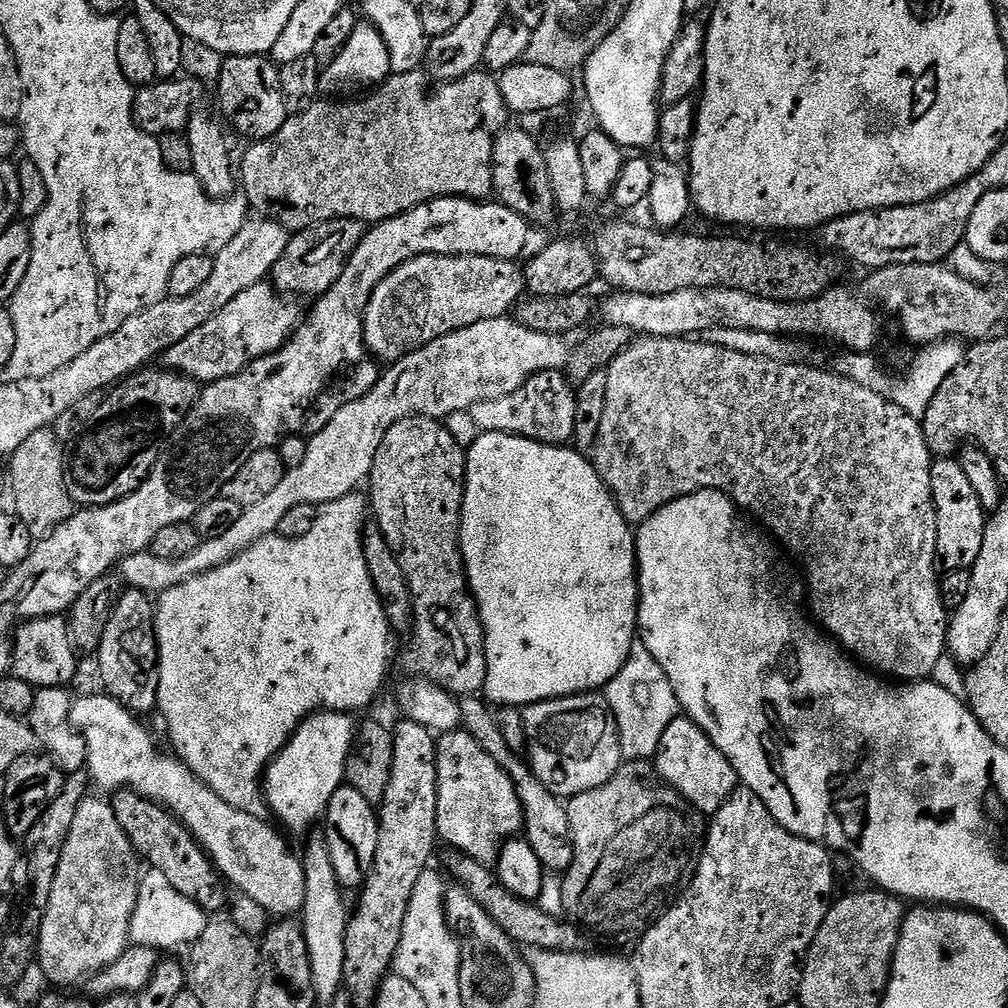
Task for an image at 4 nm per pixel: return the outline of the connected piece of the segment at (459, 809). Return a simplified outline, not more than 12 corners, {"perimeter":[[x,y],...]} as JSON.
{"perimeter":[[475,742],[456,756],[443,839],[495,865],[526,828],[510,777]]}

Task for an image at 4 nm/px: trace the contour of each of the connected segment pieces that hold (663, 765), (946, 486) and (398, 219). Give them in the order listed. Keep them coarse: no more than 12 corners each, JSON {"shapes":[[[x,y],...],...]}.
{"shapes":[[[687,718],[668,727],[659,779],[705,817],[737,795],[734,766]],[[963,463],[935,465],[942,564],[979,561],[986,515]],[[440,197],[376,229],[374,284],[424,254],[525,262],[532,221],[499,202]]]}

